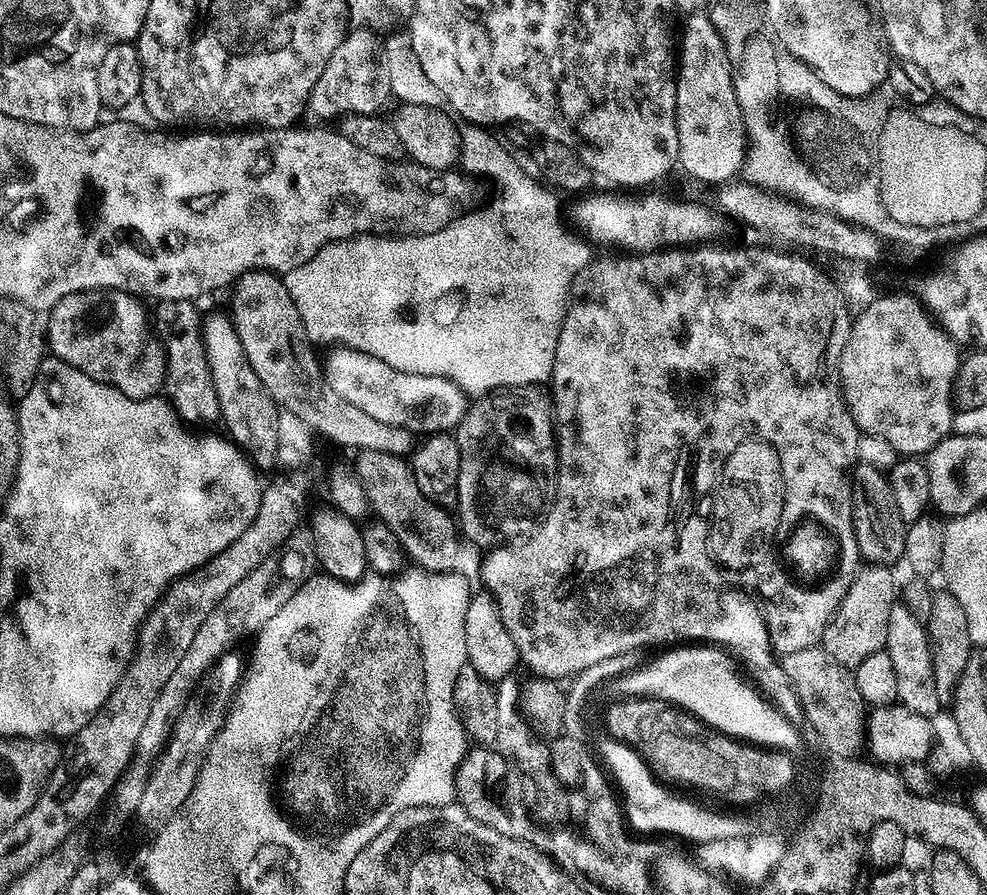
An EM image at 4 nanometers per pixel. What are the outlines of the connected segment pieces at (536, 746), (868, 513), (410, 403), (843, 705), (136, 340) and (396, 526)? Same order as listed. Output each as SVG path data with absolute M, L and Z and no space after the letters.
M510 675L495 685L498 698L498 738L494 747L504 755L514 773L514 784L516 780L524 807L537 821L560 822L563 821L560 819L565 819L568 811L569 789L558 782L550 766L549 745L537 735L528 716L522 711L522 684L516 679L515 675Z
M857 463L852 478L852 529L861 557L869 564L895 565L904 559L904 533L906 526L894 506L887 475L875 464Z
M347 346L332 351L336 352L329 354L328 364L326 360L322 368L322 375L329 386L342 394L350 406L358 406L358 410L370 414L370 418L378 422L386 422L386 426L405 428L413 434L451 433L468 413L469 393L447 376L403 372Z
M820 646L783 654L779 662L801 703L807 727L812 727L824 739L825 746L836 756L852 756L859 748L863 749L866 744L866 705L862 694L858 694L855 675L844 665L834 662Z
M127 292L66 294L46 316L46 344L51 355L82 370L82 374L117 388L126 398L155 397L164 387L164 358L150 339L150 320L140 304L143 303Z
M377 452L377 453L373 453L370 459L372 459L372 466L362 467L361 470L360 469L358 470L358 475L360 477L360 480L363 482L364 489L367 492L367 498L368 498L371 511L374 514L376 512L377 516L379 517L377 518L379 520L379 523L383 525L385 528L390 529L393 532L393 534L396 535L396 537L398 538L398 542L404 548L405 557L407 557L407 559L411 561L411 563L413 560L413 562L416 563L418 567L420 567L417 569L423 570L425 573L428 574L455 573L457 569L459 569L456 567L458 567L460 564L460 540L462 544L462 536L461 533L458 531L457 521L453 519L453 517L452 520L450 517L448 517L451 516L449 509L440 508L434 502L430 502L430 498L426 498L426 494L422 494L422 490L420 490L418 487L418 482L416 482L414 479L414 474L411 465L403 457L386 455L384 452Z

